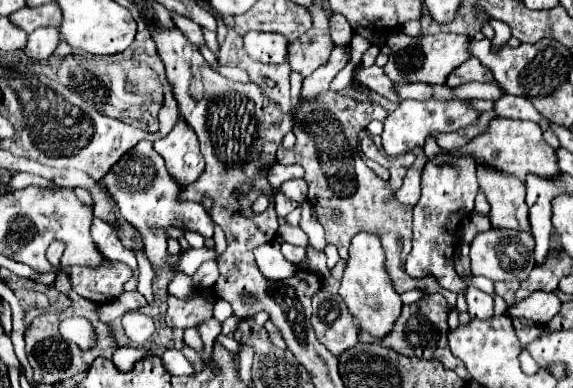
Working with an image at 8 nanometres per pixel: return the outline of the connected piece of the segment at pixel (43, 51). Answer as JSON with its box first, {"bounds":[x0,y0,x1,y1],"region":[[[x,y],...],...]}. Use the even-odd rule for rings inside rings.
{"bounds":[24,27,60,59],"region":[[[58,27],[36,29],[28,37],[28,45],[26,45],[24,53],[32,59],[46,59],[54,53],[58,43],[60,43],[60,29]]]}

